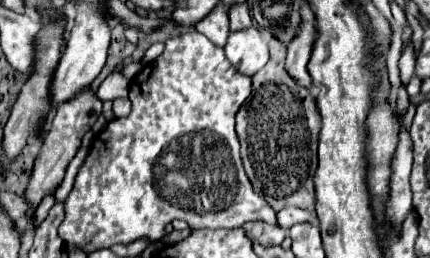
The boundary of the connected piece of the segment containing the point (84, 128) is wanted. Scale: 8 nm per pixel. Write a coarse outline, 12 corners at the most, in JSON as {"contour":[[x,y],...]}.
{"contour":[[80,90],[56,108],[30,172],[34,206],[20,236],[32,232],[44,196],[62,184],[102,102]]}

